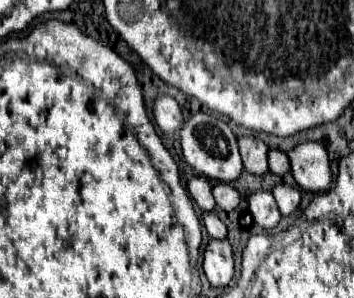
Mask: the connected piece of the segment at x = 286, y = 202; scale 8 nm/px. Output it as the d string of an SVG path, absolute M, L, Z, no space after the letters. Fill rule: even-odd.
M280 183L272 189L272 195L278 203L278 209L282 215L290 215L292 211L296 211L298 203L300 203L300 191L296 187L290 187L286 183Z

